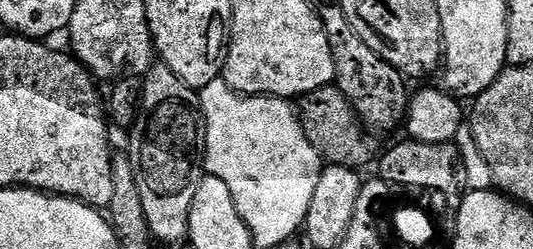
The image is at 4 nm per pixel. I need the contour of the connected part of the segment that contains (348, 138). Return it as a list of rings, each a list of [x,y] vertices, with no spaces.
[[[336,84],[319,87],[319,91],[303,95],[299,99],[299,116],[303,131],[322,162],[361,171],[372,159],[373,152],[374,157],[378,152],[377,145],[373,142],[374,134],[363,127],[361,117],[351,107],[347,95],[337,89]]]

